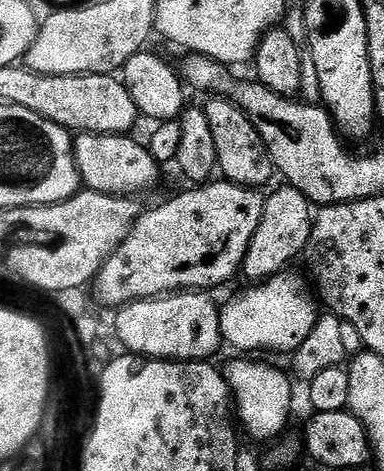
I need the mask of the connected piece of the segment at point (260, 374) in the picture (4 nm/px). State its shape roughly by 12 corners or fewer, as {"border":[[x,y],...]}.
{"border":[[255,358],[225,368],[233,412],[255,440],[288,427],[292,377]]}

